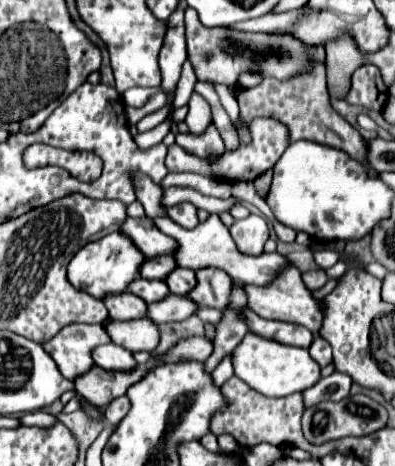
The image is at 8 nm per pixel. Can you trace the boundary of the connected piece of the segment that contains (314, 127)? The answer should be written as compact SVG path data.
M310 60L312 70L302 72L286 82L280 82L276 78L264 78L262 84L240 90L238 92L238 106L240 106L240 118L248 124L254 118L274 118L282 122L288 128L288 142L296 140L310 140L322 146L330 146L336 150L346 152L354 160L362 162L366 168L368 164L364 162L364 152L366 152L366 140L354 130L332 106L330 106L330 96L326 92L326 68L318 60Z

